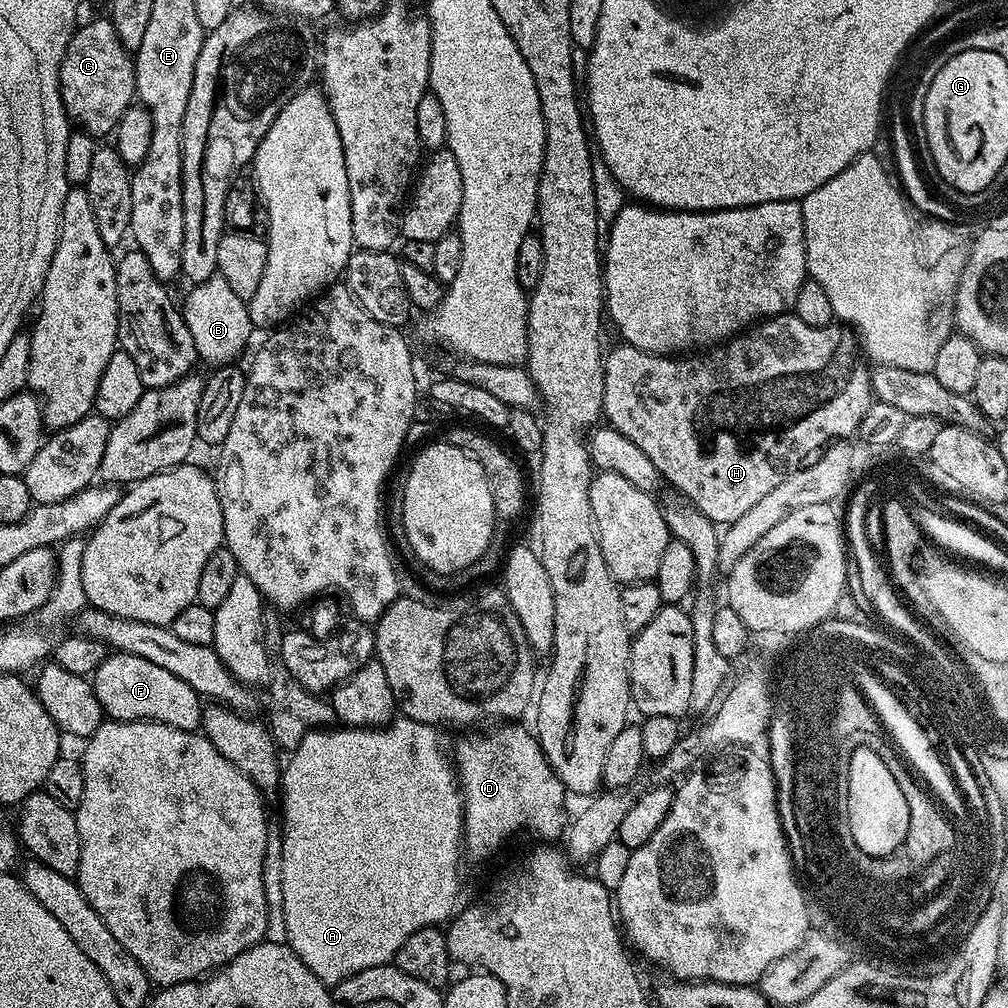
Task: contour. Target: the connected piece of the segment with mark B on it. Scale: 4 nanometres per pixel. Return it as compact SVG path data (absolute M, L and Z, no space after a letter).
M214 275L206 282L191 285L187 289L188 297L182 304L182 315L190 330L190 338L194 338L197 357L211 366L224 366L232 360L248 344L254 335L252 319L248 313L248 305L226 282L226 278Z

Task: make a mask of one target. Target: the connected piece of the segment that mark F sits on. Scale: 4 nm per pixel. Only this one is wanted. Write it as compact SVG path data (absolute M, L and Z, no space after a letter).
M113 651L102 662L102 666L98 666L98 670L92 673L90 683L94 694L98 698L100 707L103 708L105 717L110 720L155 720L157 724L169 724L178 730L186 730L187 732L196 732L200 724L200 704L201 697L197 696L196 691L186 682L182 682L182 678L174 678L174 674L170 674L170 670L162 670L162 666L154 666L154 662L146 662L146 658L138 658L129 652Z

